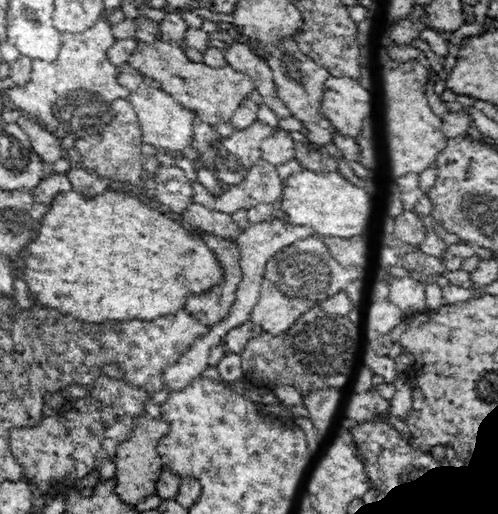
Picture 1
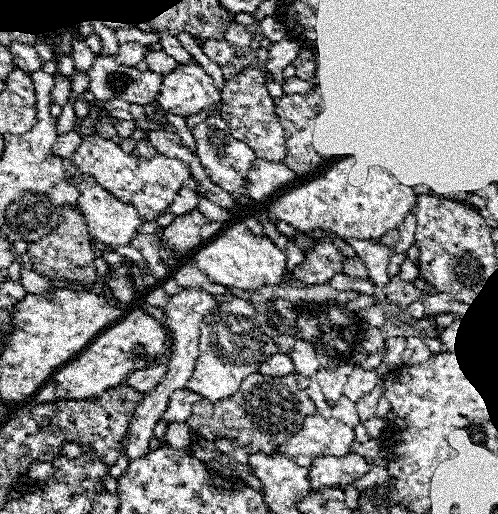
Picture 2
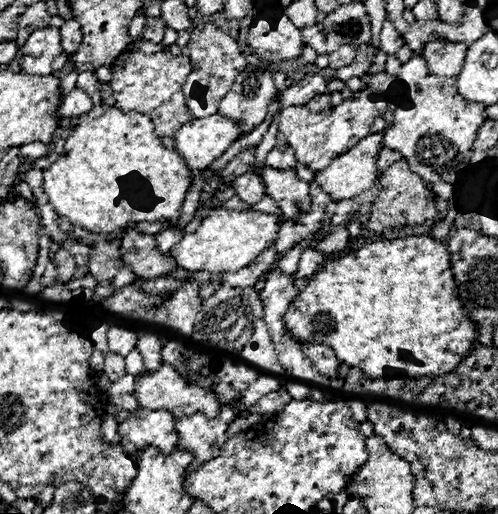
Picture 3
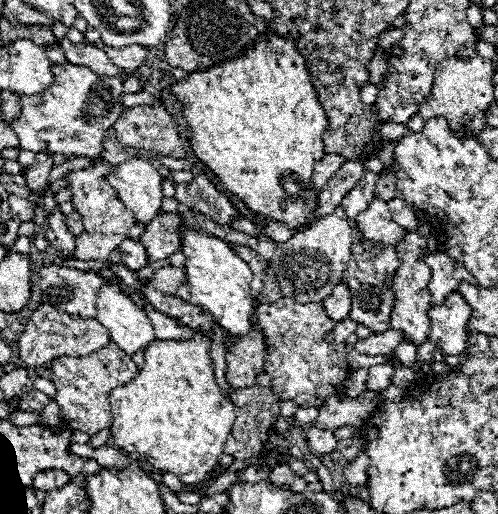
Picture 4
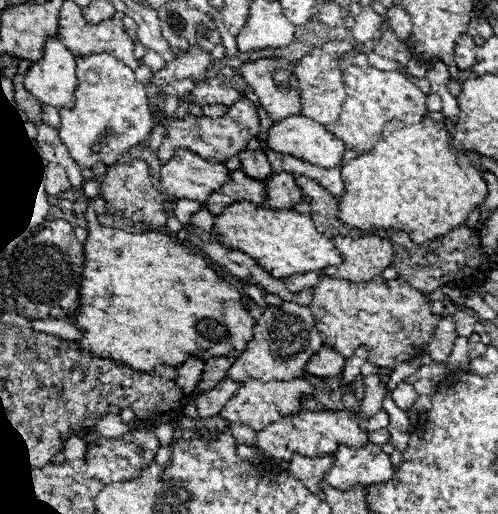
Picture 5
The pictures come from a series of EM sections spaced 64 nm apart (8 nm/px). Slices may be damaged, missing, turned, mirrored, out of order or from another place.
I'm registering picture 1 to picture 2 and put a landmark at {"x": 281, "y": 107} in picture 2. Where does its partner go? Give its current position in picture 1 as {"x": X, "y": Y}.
{"x": 358, "y": 30}

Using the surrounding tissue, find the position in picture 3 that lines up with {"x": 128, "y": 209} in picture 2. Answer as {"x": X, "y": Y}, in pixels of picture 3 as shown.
{"x": 340, "y": 160}

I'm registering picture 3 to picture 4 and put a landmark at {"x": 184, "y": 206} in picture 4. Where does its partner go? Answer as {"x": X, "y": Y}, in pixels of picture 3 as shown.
{"x": 316, "y": 216}

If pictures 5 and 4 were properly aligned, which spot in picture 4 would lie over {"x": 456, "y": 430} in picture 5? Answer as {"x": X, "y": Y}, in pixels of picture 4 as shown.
{"x": 425, "y": 421}

